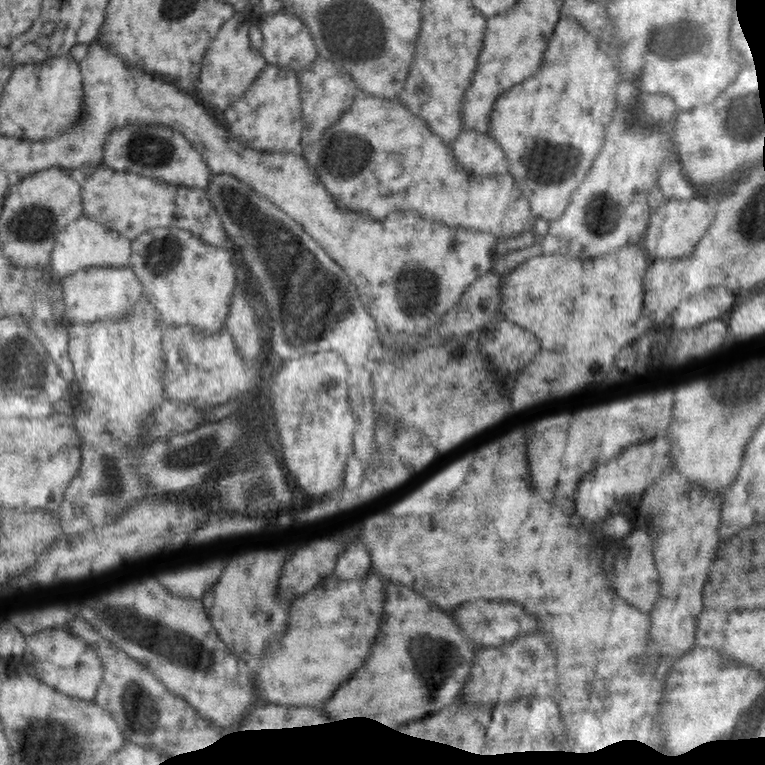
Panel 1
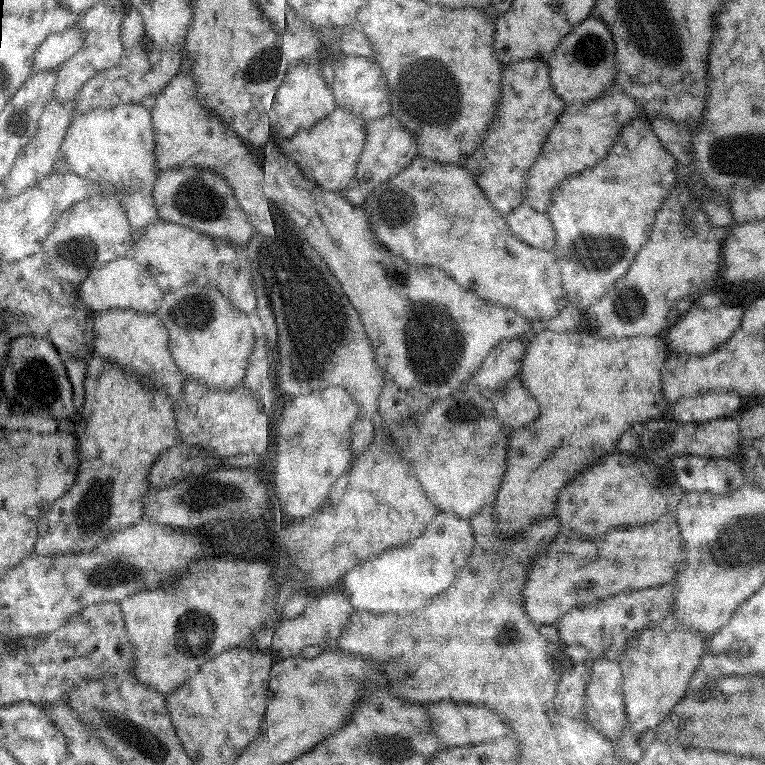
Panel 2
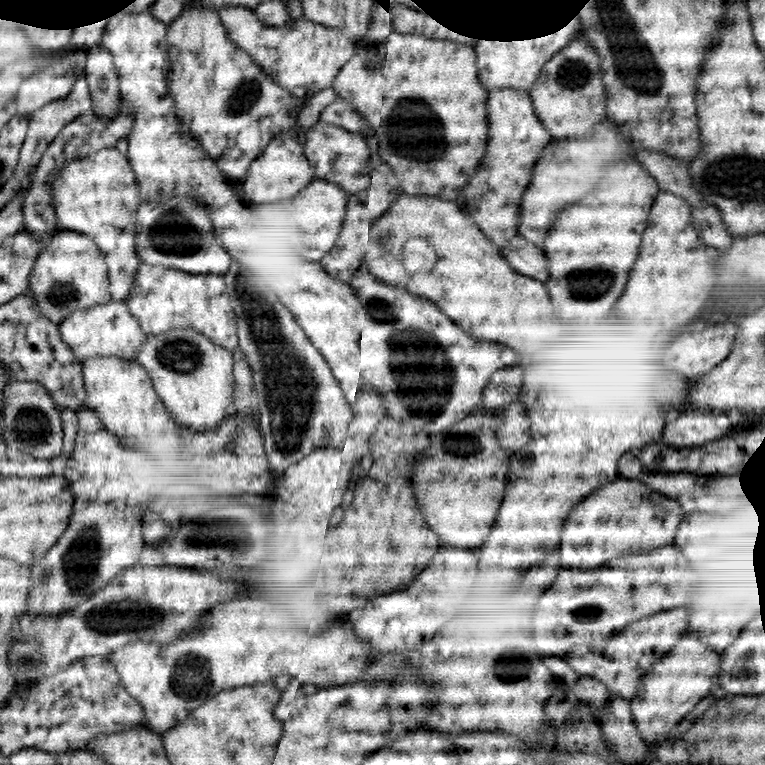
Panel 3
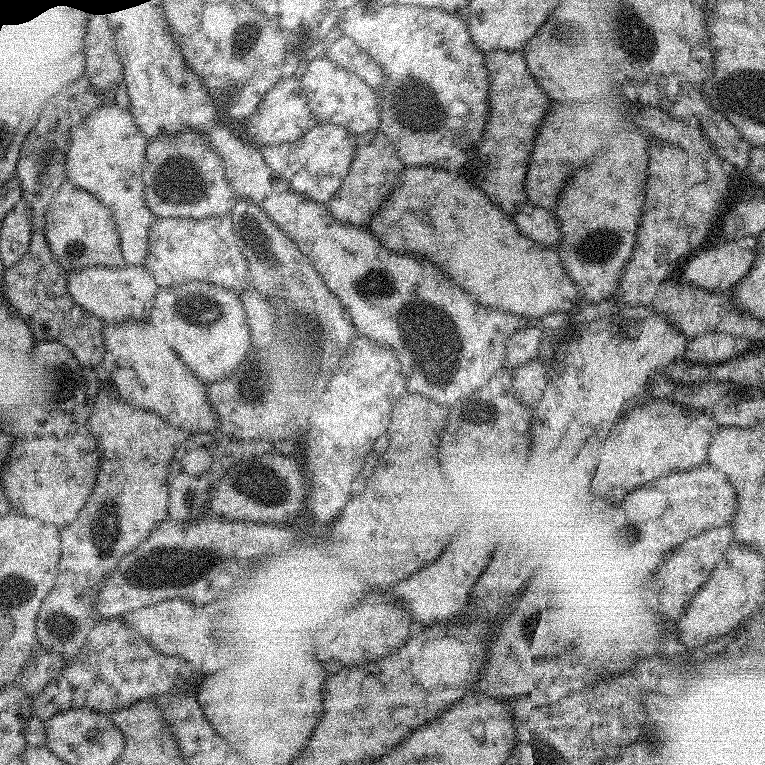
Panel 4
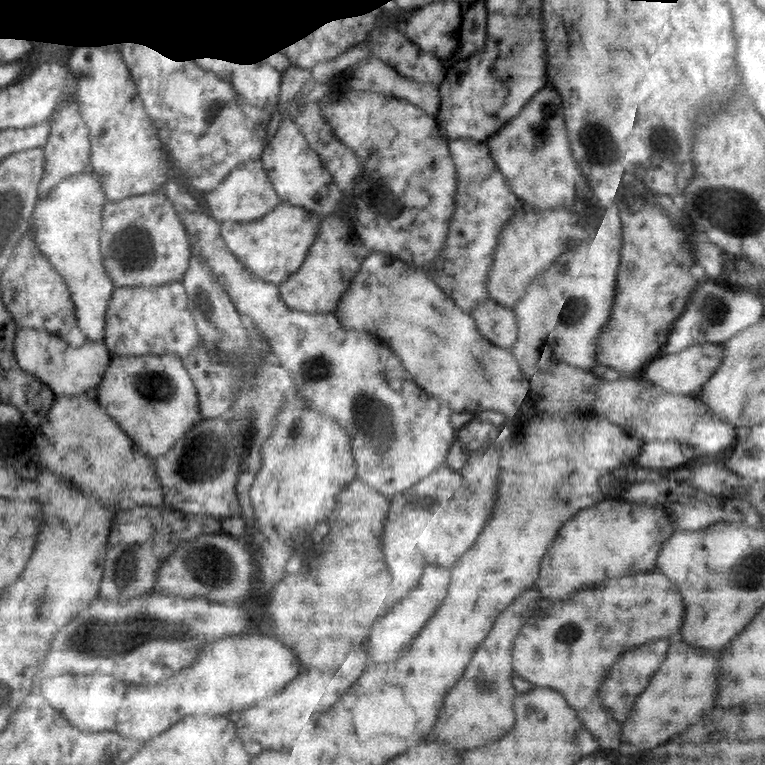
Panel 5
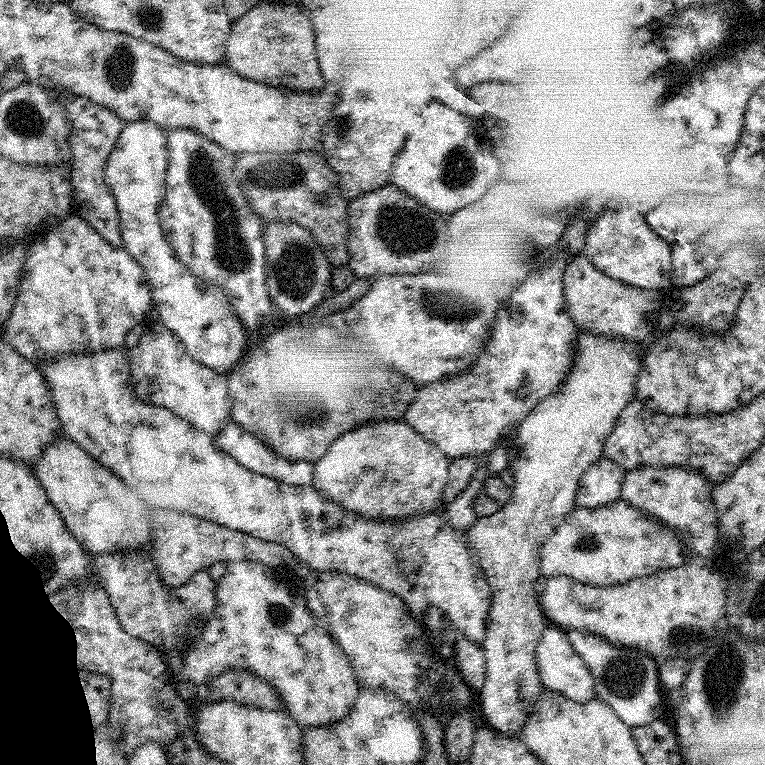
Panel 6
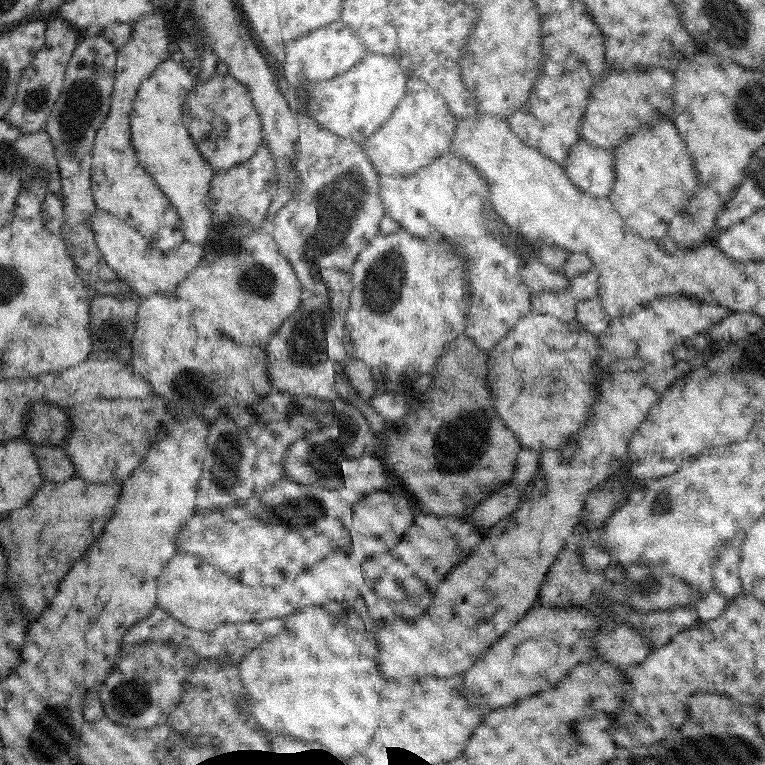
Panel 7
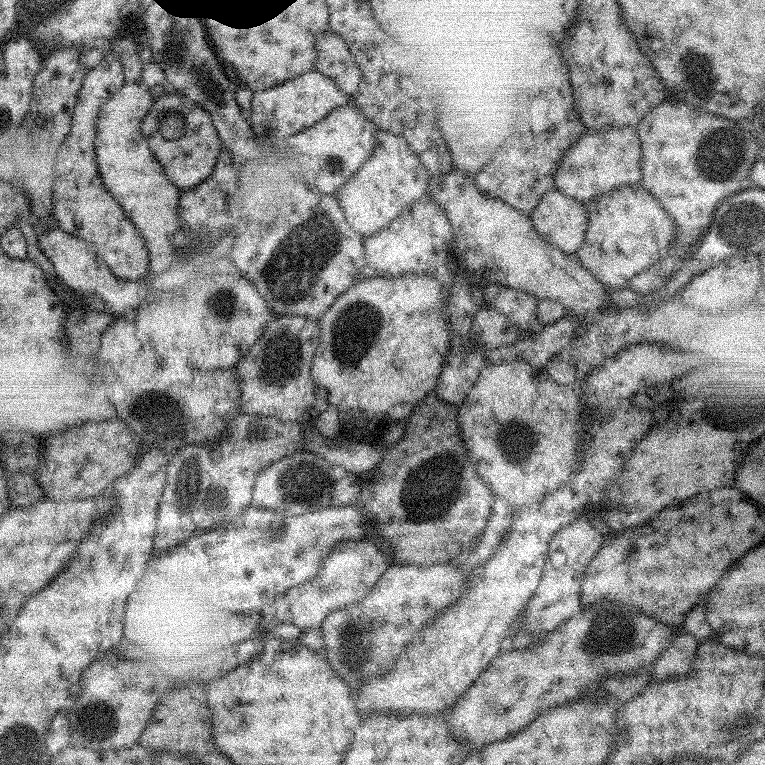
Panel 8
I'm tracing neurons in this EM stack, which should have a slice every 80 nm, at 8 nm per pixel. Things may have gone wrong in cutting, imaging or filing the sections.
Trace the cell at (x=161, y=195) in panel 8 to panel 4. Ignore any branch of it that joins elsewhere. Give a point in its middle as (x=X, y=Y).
(x=106, y=156)

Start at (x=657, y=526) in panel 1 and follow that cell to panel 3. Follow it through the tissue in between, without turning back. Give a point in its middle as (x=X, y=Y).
(x=671, y=688)

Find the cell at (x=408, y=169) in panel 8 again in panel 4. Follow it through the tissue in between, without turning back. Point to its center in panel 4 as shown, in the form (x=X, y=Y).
(x=376, y=168)

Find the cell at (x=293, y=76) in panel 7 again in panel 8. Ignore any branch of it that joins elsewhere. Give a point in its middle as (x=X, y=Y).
(x=297, y=104)

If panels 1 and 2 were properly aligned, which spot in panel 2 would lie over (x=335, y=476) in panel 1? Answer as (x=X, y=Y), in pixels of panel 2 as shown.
(x=319, y=504)

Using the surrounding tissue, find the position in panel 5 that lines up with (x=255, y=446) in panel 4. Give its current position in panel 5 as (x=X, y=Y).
(x=194, y=521)

